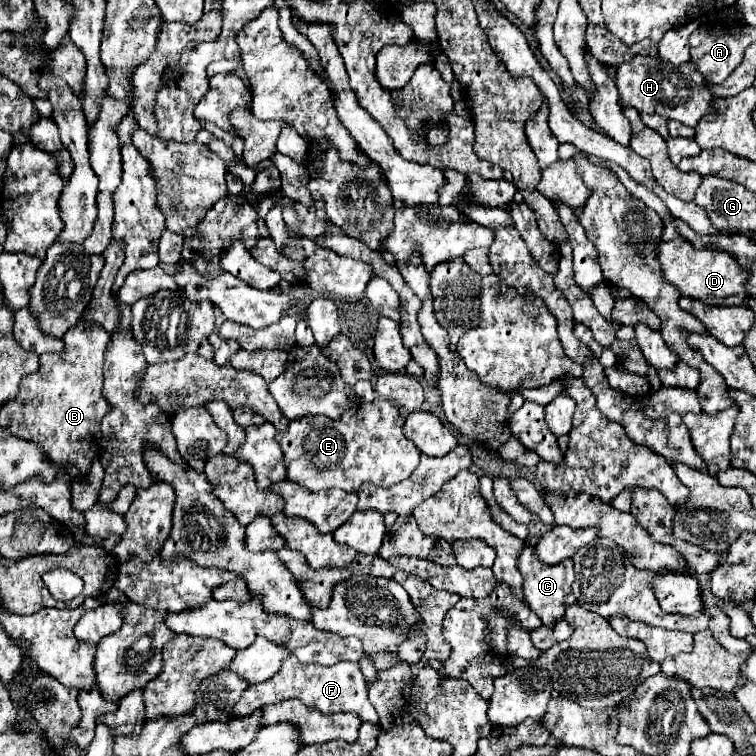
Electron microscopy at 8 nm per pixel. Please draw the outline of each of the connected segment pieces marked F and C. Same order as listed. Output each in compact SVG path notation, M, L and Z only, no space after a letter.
M288 656L284 660L280 672L276 672L276 676L272 676L270 680L250 686L248 692L244 692L244 696L240 696L240 700L236 702L236 716L248 716L254 710L264 708L266 704L284 702L284 700L292 700L292 698L296 698L302 704L306 704L308 708L316 708L324 714L356 712L362 722L378 724L378 712L374 710L374 706L368 700L368 686L364 684L358 664L352 664L352 662L340 662L334 666L300 664L300 660L296 660L296 656Z
M526 542L526 548L524 552L520 554L518 558L518 568L524 576L524 602L532 608L532 612L536 612L536 616L552 626L556 624L556 620L562 620L564 618L564 610L576 602L574 594L572 594L572 580L574 580L574 564L572 560L564 560L556 566L548 566L548 564L542 564L530 550L530 542Z

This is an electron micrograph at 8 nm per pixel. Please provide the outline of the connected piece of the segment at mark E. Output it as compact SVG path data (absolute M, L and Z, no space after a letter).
M360 400L354 402L340 420L328 420L326 416L302 416L292 420L284 434L276 434L276 442L284 452L288 480L302 484L310 492L326 488L358 492L364 482L388 488L406 480L420 460L420 452L404 436L402 424L404 418L390 400Z

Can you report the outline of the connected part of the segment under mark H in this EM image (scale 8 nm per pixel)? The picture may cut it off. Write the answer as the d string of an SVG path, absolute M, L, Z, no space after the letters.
M634 56L630 62L620 64L616 70L616 86L620 92L620 106L632 106L640 114L658 114L666 120L678 120L692 128L704 114L714 110L714 96L706 86L696 86L676 66L652 56Z

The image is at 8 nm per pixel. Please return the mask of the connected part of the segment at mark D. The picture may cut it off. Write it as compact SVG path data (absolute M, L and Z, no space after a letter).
M588 156L588 158L592 162L606 166L606 168L612 168L620 176L620 182L626 186L626 190L630 194L634 194L636 198L640 198L646 206L652 208L660 216L665 225L664 232L660 236L660 244L656 244L654 250L656 250L656 256L660 260L660 268L664 272L664 278L672 286L676 286L682 292L682 296L692 296L696 300L702 300L704 304L714 304L714 306L736 306L736 304L742 304L746 300L746 292L744 292L746 276L730 254L718 252L718 250L694 250L686 240L680 240L678 232L672 228L670 211L658 196L648 188L644 188L642 184L636 184L634 180L630 180L630 176L624 172L624 168L614 166L610 162L600 162L592 156Z

